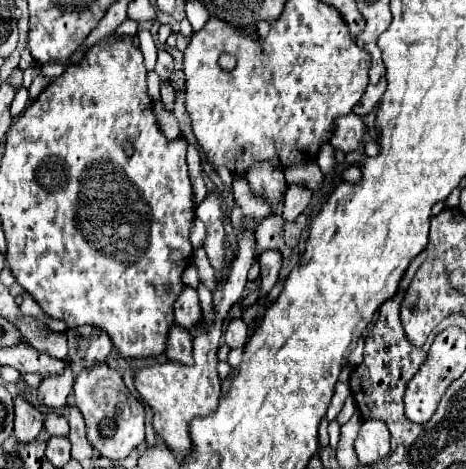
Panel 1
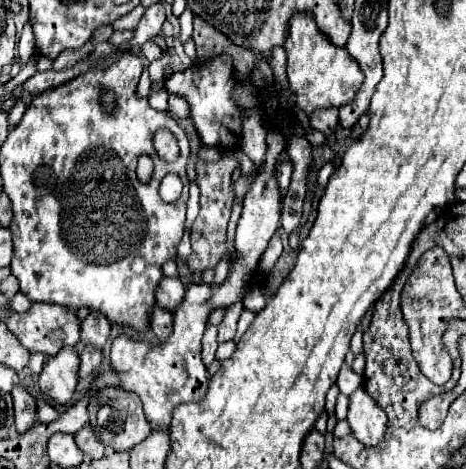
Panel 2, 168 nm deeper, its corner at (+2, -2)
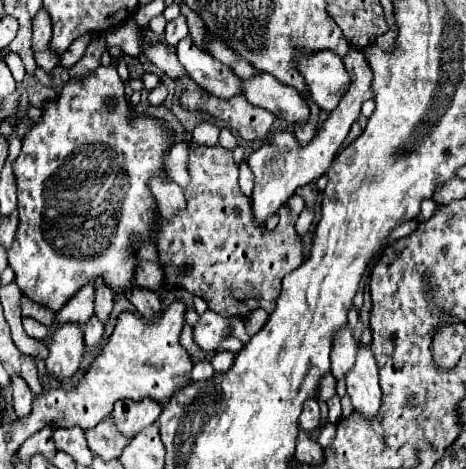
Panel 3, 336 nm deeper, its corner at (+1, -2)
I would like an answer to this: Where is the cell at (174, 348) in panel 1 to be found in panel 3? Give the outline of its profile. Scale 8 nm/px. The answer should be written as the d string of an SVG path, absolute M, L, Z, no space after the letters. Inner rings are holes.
M130 287L126 291L126 299L136 307L136 311L148 319L148 321L156 321L162 313L162 307L160 307L160 297L158 293L150 291L150 289L140 289L140 287Z

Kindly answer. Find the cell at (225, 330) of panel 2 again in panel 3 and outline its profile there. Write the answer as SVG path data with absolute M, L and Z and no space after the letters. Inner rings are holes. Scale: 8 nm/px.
M204 311L200 319L194 323L194 343L204 351L214 351L228 335L236 337L246 345L250 335L244 329L242 321L224 321L224 317L216 317L212 311Z

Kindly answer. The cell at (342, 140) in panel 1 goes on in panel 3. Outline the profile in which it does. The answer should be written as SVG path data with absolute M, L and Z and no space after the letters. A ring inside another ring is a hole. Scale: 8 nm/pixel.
M260 73L252 79L242 79L242 93L252 105L264 107L288 123L308 119L306 99L300 97L296 89L282 85L268 73Z

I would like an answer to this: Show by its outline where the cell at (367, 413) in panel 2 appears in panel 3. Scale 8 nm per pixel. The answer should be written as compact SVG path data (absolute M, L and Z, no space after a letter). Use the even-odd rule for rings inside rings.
M358 347L356 363L346 373L346 385L354 409L364 413L366 417L376 415L380 407L380 383L376 359L370 347Z

